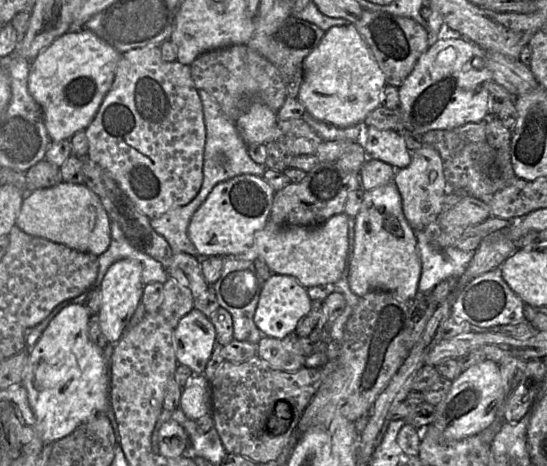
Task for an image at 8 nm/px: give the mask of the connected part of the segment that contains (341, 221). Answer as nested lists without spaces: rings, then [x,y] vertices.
[[[345,213],[337,214],[329,218],[327,221],[325,221],[323,224],[315,227],[304,227],[304,226],[279,226],[274,223],[272,223],[270,220],[268,221],[267,225],[260,231],[258,231],[254,237],[254,242],[252,246],[252,252],[250,251],[248,256],[236,256],[240,257],[241,259],[248,259],[253,261],[255,258],[262,259],[267,266],[273,271],[274,274],[280,274],[280,275],[291,275],[295,277],[301,285],[303,285],[305,288],[309,288],[311,286],[326,286],[329,284],[336,283],[342,276],[342,273],[345,268],[346,258],[348,254],[348,219],[349,217]]]

